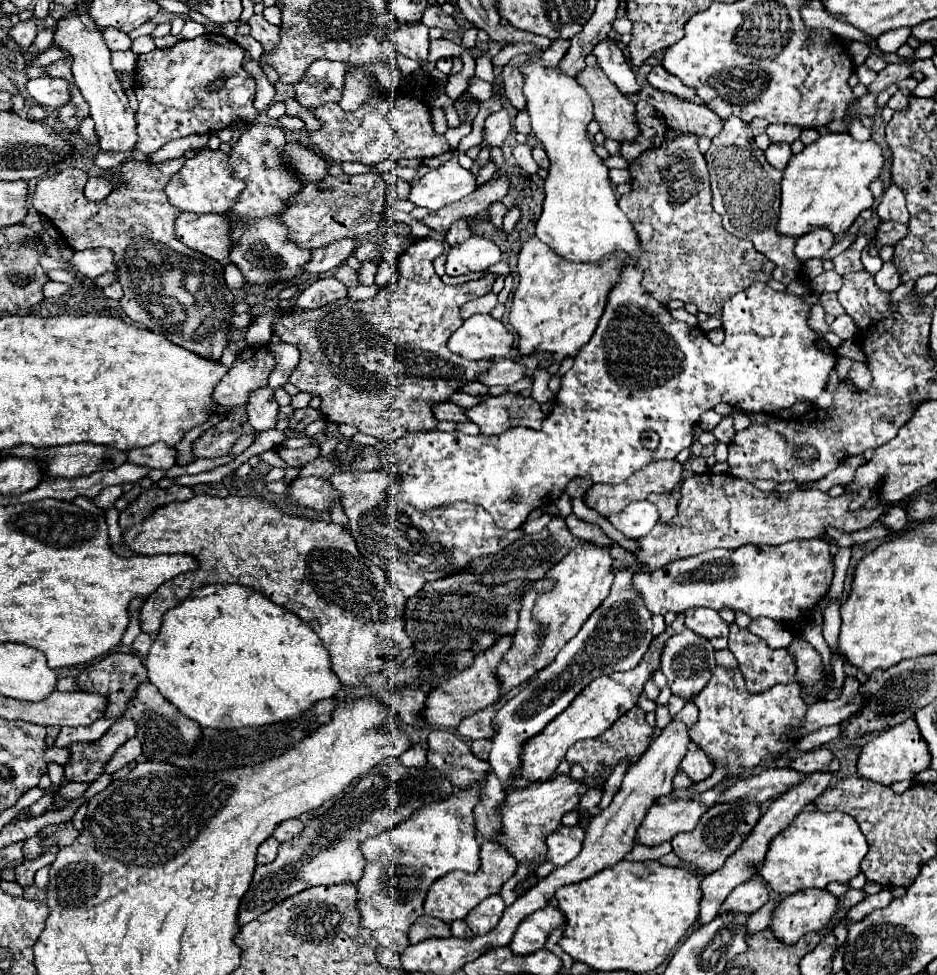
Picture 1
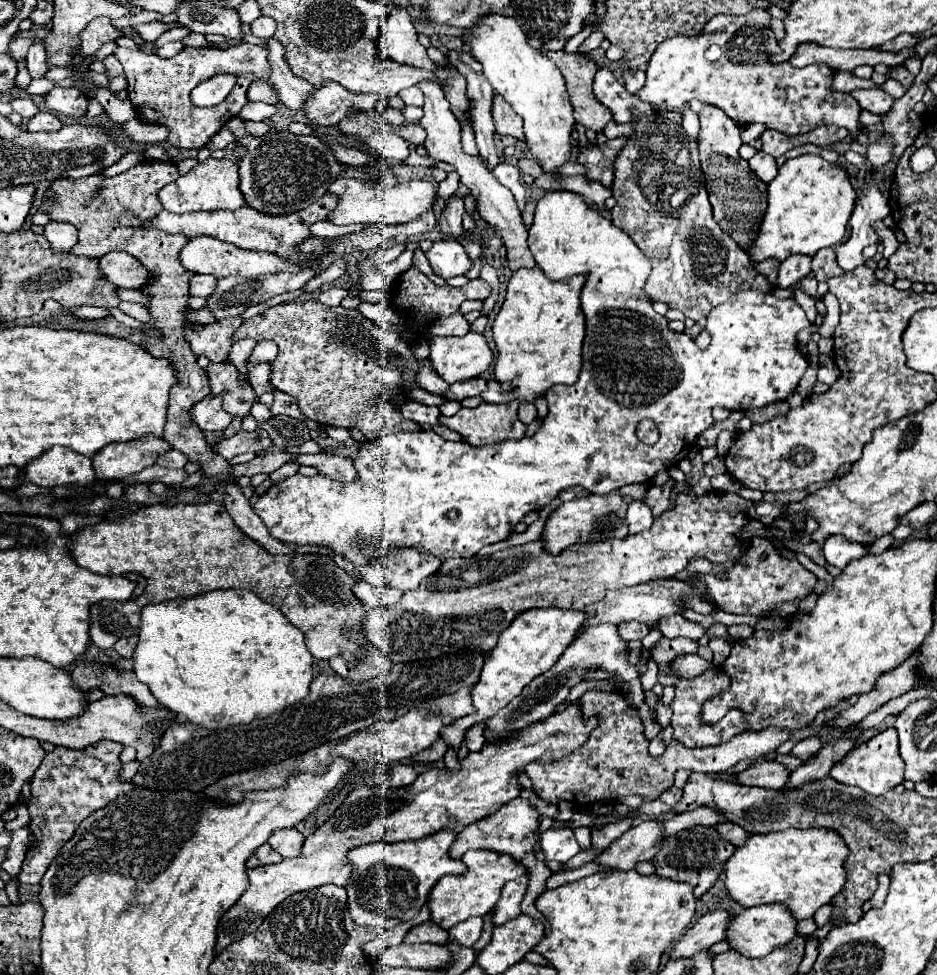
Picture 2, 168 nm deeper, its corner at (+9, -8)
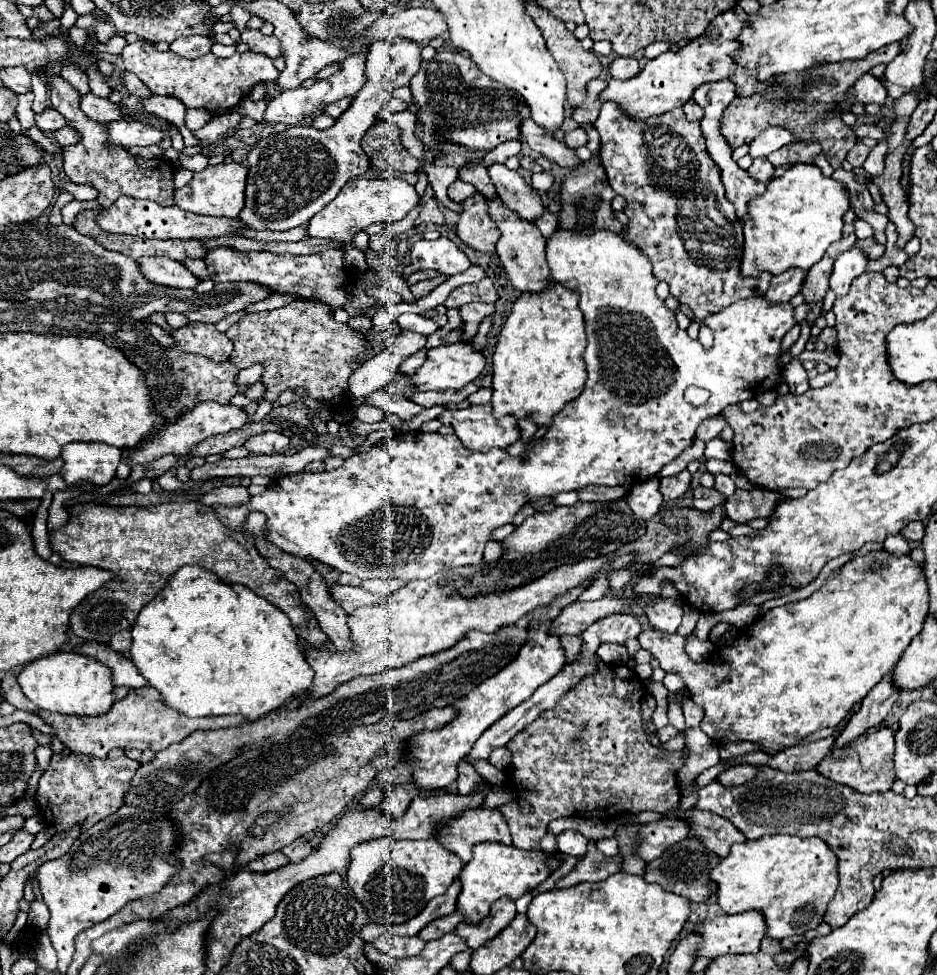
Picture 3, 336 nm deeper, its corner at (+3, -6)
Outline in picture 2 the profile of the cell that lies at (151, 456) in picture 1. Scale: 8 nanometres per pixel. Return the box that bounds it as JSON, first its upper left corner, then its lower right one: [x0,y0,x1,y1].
[156,450,186,468]

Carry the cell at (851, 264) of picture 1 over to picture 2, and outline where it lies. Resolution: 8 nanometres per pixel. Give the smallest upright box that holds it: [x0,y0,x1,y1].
[812,248,844,282]

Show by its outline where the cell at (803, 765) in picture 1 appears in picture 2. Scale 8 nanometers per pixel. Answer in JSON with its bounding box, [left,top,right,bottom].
[738,760,790,790]

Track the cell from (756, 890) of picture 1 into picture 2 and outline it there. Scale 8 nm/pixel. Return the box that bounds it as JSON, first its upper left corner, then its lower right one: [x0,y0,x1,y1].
[672,910,734,958]

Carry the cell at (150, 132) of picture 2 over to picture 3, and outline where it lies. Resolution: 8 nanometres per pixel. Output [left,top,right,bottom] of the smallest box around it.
[184,108,211,131]

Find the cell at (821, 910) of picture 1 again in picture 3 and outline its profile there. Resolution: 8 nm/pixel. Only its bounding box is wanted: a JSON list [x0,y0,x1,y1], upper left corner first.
[692,910,764,958]

